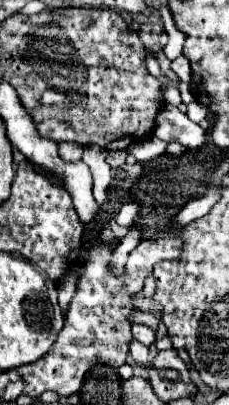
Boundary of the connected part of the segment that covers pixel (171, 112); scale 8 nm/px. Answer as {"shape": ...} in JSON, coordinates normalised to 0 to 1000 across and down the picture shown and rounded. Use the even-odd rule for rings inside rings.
{"shape":[[[734,254],[707,264],[699,284],[681,289],[672,333],[725,353],[777,348],[812,368],[847,368],[856,358],[873,363],[900,348],[891,319],[865,304],[830,299],[821,284],[795,279],[777,264],[751,264]]]}

